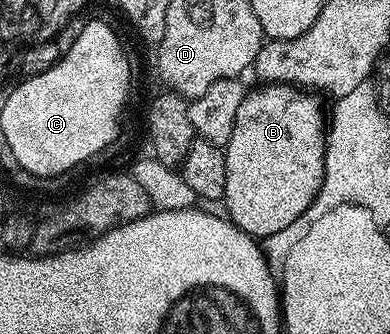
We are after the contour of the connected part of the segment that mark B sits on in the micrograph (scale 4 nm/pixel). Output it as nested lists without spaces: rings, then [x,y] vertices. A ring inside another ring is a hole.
[[[267,85],[244,96],[237,111],[237,123],[233,123],[233,135],[225,146],[225,195],[222,204],[227,205],[226,216],[241,231],[256,239],[266,239],[285,231],[308,209],[321,191],[325,171],[327,131],[325,109],[319,106],[314,92],[302,91],[294,86]]]

